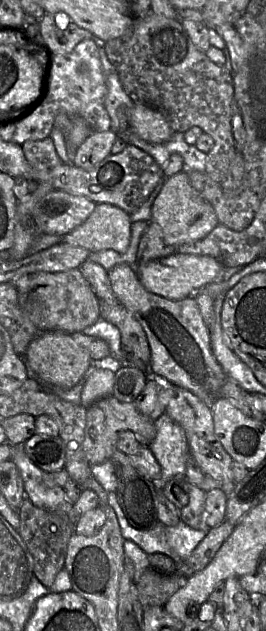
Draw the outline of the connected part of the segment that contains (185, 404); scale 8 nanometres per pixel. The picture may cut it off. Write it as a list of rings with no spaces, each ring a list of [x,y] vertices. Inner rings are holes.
[[[163,384],[160,401],[165,406],[165,413],[185,431],[190,454],[199,469],[222,484],[222,489],[228,496],[235,487],[233,479],[233,458],[224,449],[214,432],[214,421],[210,406],[205,404],[190,390],[173,384]]]

